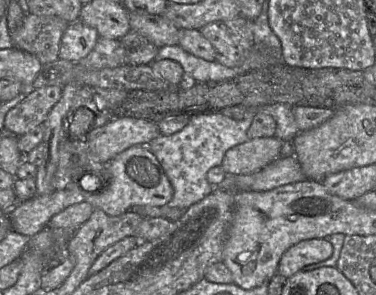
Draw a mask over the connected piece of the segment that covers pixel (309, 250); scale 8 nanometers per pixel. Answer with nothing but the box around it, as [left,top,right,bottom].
[277,239,333,278]

